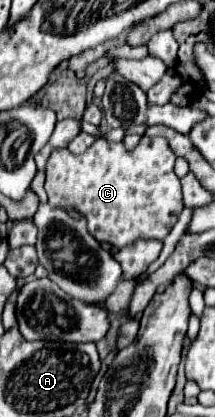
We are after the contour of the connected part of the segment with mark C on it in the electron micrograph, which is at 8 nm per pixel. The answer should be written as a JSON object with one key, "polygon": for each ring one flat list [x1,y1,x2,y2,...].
{"polygon":[[103,137,83,153,73,155,67,149,57,149,47,161,47,181,45,191,51,205,63,205,73,215,83,213,87,217,89,231,113,247,127,247,137,239,159,239,163,241,171,227,177,223,177,215,183,211,181,199,181,181,173,173,175,155,169,149,169,143,163,137,141,137,139,145,133,151,127,151,123,143,109,143]]}

